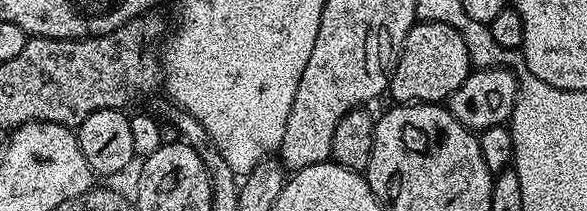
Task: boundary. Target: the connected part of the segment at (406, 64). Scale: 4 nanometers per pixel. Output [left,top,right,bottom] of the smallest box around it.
[388,23,472,104]

